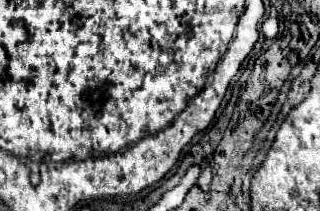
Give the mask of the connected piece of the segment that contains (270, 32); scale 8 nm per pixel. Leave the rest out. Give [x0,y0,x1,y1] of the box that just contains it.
[261,17,279,39]

